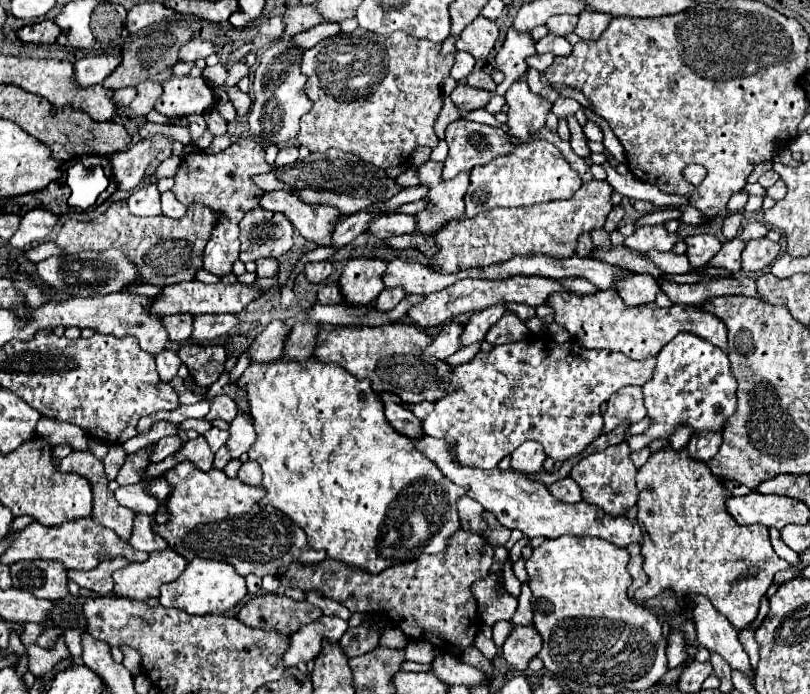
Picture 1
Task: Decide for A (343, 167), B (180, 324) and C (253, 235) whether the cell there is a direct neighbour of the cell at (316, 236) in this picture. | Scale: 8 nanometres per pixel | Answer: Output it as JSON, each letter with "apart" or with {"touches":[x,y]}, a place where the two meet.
{"A":{"touches":[302,198]},"B":"apart","C":{"touches":[279,212]}}

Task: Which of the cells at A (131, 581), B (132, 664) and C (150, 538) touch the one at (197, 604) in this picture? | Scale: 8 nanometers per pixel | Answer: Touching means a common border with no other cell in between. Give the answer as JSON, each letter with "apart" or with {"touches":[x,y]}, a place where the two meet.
{"A":{"touches":[171,581]},"B":"apart","C":"apart"}

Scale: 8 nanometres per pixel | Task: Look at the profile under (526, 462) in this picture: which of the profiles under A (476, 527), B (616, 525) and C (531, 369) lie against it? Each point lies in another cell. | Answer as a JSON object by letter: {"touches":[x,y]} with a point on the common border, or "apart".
{"A":"apart","B":{"touches":[519,471]},"C":{"touches":[534,441]}}

